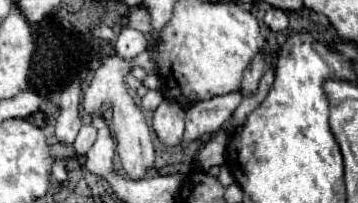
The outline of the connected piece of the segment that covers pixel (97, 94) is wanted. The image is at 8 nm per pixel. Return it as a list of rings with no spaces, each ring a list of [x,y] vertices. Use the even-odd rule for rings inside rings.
[[[101,54],[101,64],[95,70],[95,76],[93,76],[93,80],[91,80],[91,84],[89,84],[89,88],[85,90],[85,96],[83,96],[83,110],[85,110],[85,114],[93,116],[101,110],[103,104],[111,104],[117,154],[121,158],[121,164],[123,164],[127,176],[133,178],[133,180],[139,180],[153,166],[155,152],[153,152],[151,132],[149,132],[149,126],[145,122],[145,116],[135,106],[135,102],[133,102],[133,98],[127,90],[127,84],[125,84],[125,76],[127,76],[129,68],[131,68],[131,62],[125,62],[121,58],[111,58],[109,54]]]

